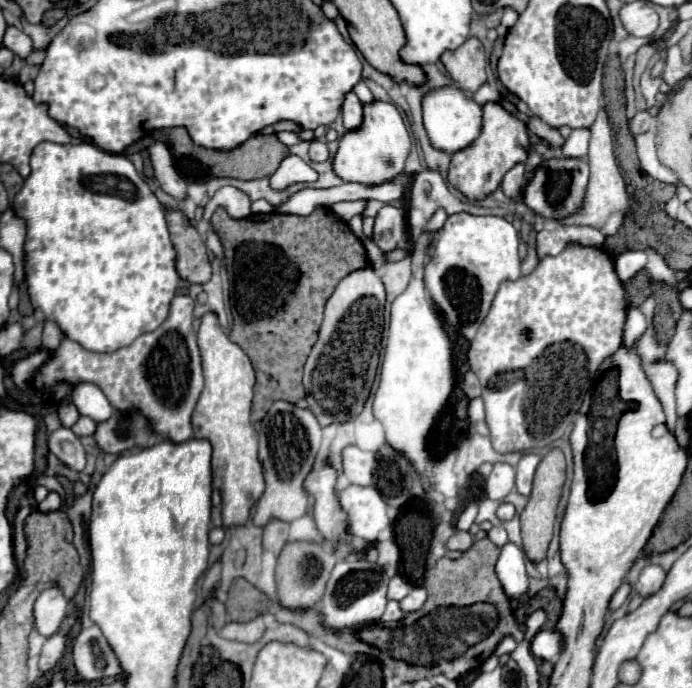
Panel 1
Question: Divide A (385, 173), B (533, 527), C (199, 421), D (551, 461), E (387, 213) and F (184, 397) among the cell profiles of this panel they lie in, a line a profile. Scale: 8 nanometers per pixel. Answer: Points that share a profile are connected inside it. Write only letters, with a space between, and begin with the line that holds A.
A
B D
C
E
F

